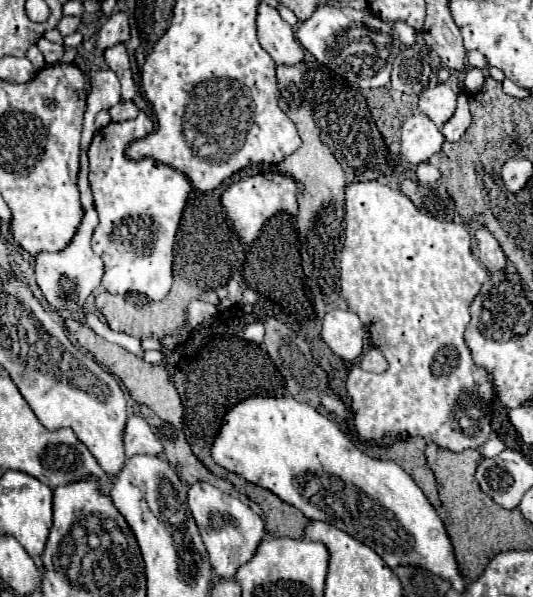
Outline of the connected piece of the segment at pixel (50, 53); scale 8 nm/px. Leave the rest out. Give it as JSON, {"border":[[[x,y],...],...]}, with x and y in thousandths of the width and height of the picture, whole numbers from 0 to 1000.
{"border":[[[73,65],[73,69],[69,69],[69,79],[73,79],[73,85],[84,92],[84,102],[88,102],[88,106],[107,106],[120,92],[122,80],[118,75],[96,72],[96,69],[88,69],[88,65]]]}

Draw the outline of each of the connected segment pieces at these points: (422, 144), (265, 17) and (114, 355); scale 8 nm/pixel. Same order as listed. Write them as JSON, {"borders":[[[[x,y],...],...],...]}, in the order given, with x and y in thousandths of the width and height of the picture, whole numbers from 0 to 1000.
{"borders":[[[[771,193],[756,203],[752,209],[752,256],[756,263],[771,273],[771,276],[786,276],[786,273],[797,273],[805,270],[809,260],[816,260],[820,253],[827,253],[827,243],[831,243],[831,226],[824,219],[824,213],[797,193]]],[[[493,2],[482,12],[482,62],[516,106],[557,109],[568,102],[568,82],[561,69],[553,69],[546,42],[527,32],[516,12]]],[[[126,531],[126,534],[122,534],[122,548],[126,548],[129,558],[137,558],[137,564],[144,568],[144,575],[148,575],[159,588],[167,588],[167,591],[178,598],[178,605],[182,605],[186,611],[193,611],[193,615],[205,618],[216,631],[227,635],[227,642],[238,648],[242,662],[246,662],[261,678],[283,682],[306,705],[313,705],[313,709],[321,709],[325,715],[340,719],[340,712],[343,712],[343,678],[340,678],[340,665],[336,665],[332,652],[325,648],[325,642],[317,638],[317,628],[313,628],[313,621],[310,621],[306,611],[272,608],[268,601],[253,598],[250,591],[235,588],[231,581],[212,578],[212,575],[205,575],[201,568],[186,564],[174,551],[159,548],[156,541],[141,538],[137,531]]]]}

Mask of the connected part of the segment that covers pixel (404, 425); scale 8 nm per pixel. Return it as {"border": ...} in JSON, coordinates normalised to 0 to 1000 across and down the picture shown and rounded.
{"border":[[[670,303],[670,307],[651,307],[647,313],[647,407],[644,407],[644,424],[640,424],[640,494],[651,504],[651,518],[674,528],[689,554],[696,558],[696,571],[730,605],[730,618],[722,625],[689,625],[677,621],[674,615],[662,615],[651,631],[651,658],[659,665],[659,688],[666,692],[662,712],[674,725],[674,732],[689,739],[711,739],[722,725],[726,729],[749,729],[764,725],[771,732],[794,732],[797,739],[812,739],[816,745],[842,752],[842,755],[869,755],[869,752],[895,752],[902,749],[921,725],[921,688],[917,675],[929,665],[929,648],[925,635],[914,628],[914,621],[899,618],[887,611],[884,588],[869,568],[869,554],[880,541],[880,511],[899,491],[902,477],[914,467],[914,451],[884,427],[884,394],[872,377],[850,374],[850,370],[824,370],[809,360],[790,357],[767,330],[760,330],[752,320],[734,317],[711,303]]]}

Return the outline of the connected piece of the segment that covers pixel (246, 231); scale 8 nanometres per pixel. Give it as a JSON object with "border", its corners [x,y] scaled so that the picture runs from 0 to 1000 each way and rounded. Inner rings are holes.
{"border":[[[486,290],[486,293],[460,296],[460,300],[448,300],[445,307],[430,310],[430,317],[415,330],[415,340],[418,340],[430,367],[437,370],[441,384],[448,387],[452,404],[467,410],[486,394],[493,374],[508,360],[520,360],[527,353],[535,353],[542,360],[557,357],[557,323],[561,323],[561,317],[565,313],[542,293]]]}

